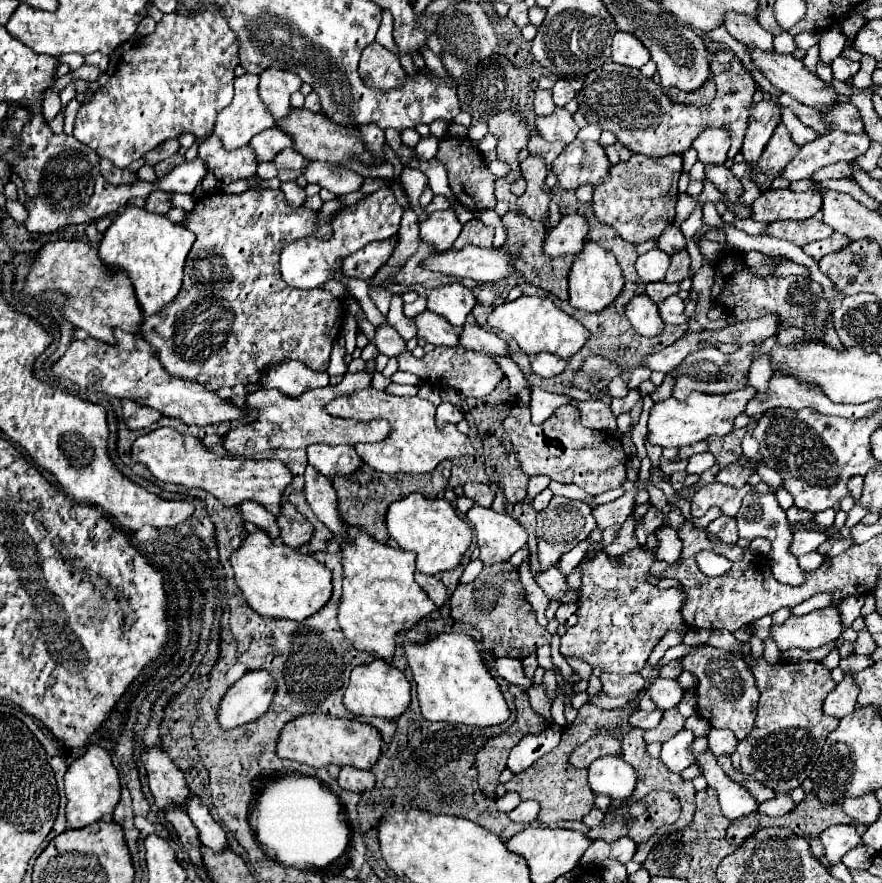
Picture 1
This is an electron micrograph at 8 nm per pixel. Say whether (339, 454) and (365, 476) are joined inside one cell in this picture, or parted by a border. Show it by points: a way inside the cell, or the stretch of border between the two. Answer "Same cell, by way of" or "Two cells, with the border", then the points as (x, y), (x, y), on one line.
Two cells, with the border (331, 478), (335, 476), (351, 476), (351, 474), (355, 473), (361, 467), (361, 464), (363, 464)

